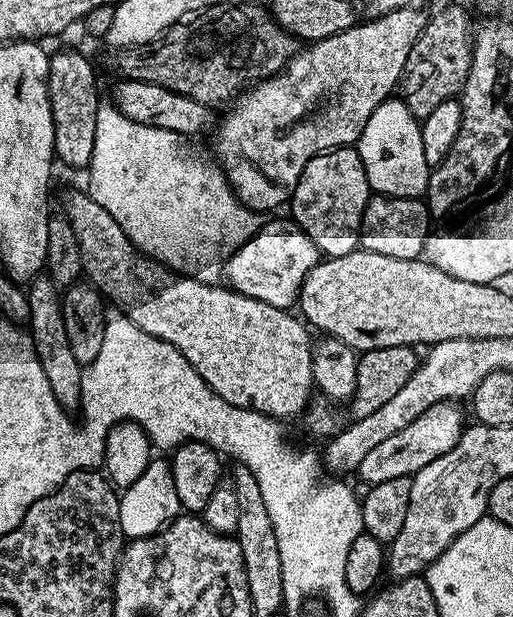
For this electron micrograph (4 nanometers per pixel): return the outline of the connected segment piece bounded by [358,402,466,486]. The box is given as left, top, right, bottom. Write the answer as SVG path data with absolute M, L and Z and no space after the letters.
M452 402L430 406L430 410L414 418L414 422L406 426L406 430L398 430L398 434L386 438L386 442L378 442L378 446L374 446L374 450L370 450L366 458L362 458L358 476L361 476L366 482L365 485L368 486L390 482L394 478L403 476L411 478L418 470L422 470L422 466L434 462L434 458L442 458L446 450L454 450L461 432L466 427L466 421L460 417L456 407L457 405Z

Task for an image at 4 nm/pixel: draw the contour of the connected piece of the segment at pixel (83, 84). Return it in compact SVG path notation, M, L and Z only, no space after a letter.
M52 52L48 62L48 97L54 118L55 159L72 168L87 169L94 154L94 134L102 103L96 72L80 52Z

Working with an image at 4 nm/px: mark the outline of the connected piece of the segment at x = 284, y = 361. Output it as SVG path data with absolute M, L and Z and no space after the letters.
M87 191L68 192L64 196L63 215L68 217L70 226L74 226L74 235L82 250L82 266L87 283L103 295L105 301L115 311L126 314L134 326L170 342L198 370L200 377L218 394L239 408L249 408L267 416L285 418L296 416L307 409L314 396L312 383L312 349L314 336L309 325L299 315L278 306L266 306L266 302L233 292L227 286L219 288L216 284L207 284L204 280L195 280L192 274L173 272L172 269L145 256L136 243L110 218L106 210L92 198Z

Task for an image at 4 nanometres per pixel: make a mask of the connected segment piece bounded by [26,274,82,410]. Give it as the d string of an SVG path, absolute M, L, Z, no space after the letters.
M41 274L31 281L26 288L30 302L30 318L26 328L32 338L32 345L38 354L38 362L42 366L42 374L50 382L50 390L54 390L54 398L65 410L80 408L80 373L82 366L74 353L70 351L70 342L66 339L66 322L62 318L62 296L55 284L47 275Z

